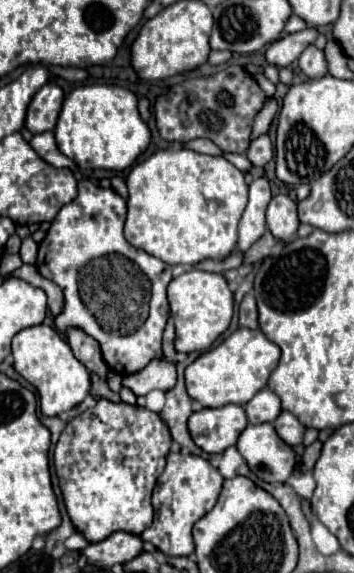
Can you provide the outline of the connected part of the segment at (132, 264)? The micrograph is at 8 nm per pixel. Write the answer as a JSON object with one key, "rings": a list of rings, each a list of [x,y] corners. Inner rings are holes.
{"rings":[[[82,180],[78,184],[78,196],[60,210],[52,220],[46,238],[40,242],[36,266],[44,278],[56,282],[64,292],[64,310],[54,322],[58,332],[64,334],[70,326],[82,328],[100,344],[102,358],[114,372],[134,374],[150,360],[162,358],[162,332],[170,314],[166,288],[172,280],[172,268],[128,244],[122,234],[124,222],[126,200],[122,200],[112,188],[98,188],[90,180]]]}

